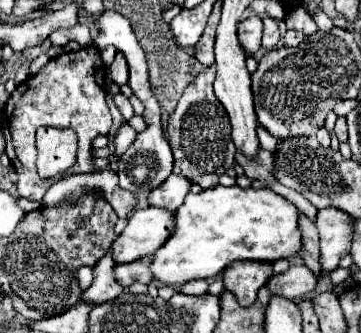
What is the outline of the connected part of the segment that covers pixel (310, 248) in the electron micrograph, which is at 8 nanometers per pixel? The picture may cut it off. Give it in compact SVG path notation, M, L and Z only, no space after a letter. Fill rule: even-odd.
M301 215L301 233L303 233L303 249L299 251L299 255L303 257L305 265L317 275L321 277L321 263L319 263L319 235L317 235L317 229L315 225L305 217Z

